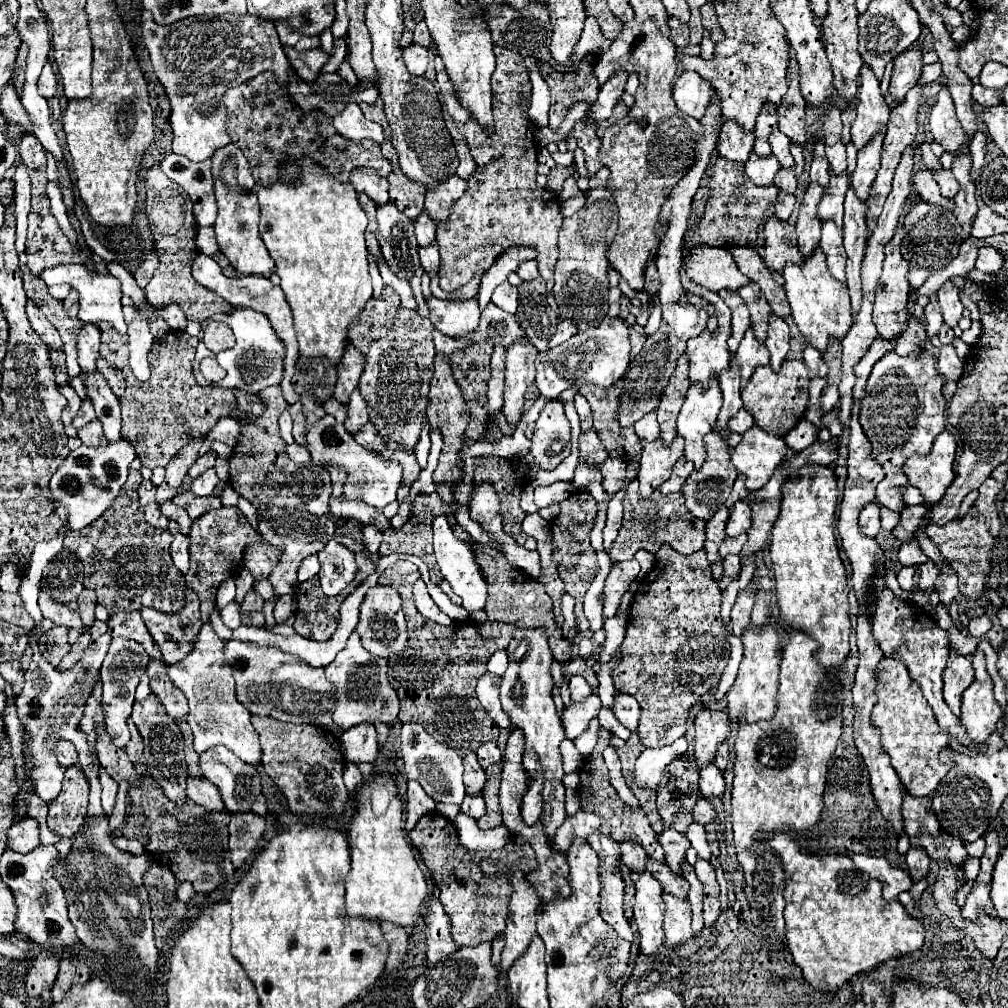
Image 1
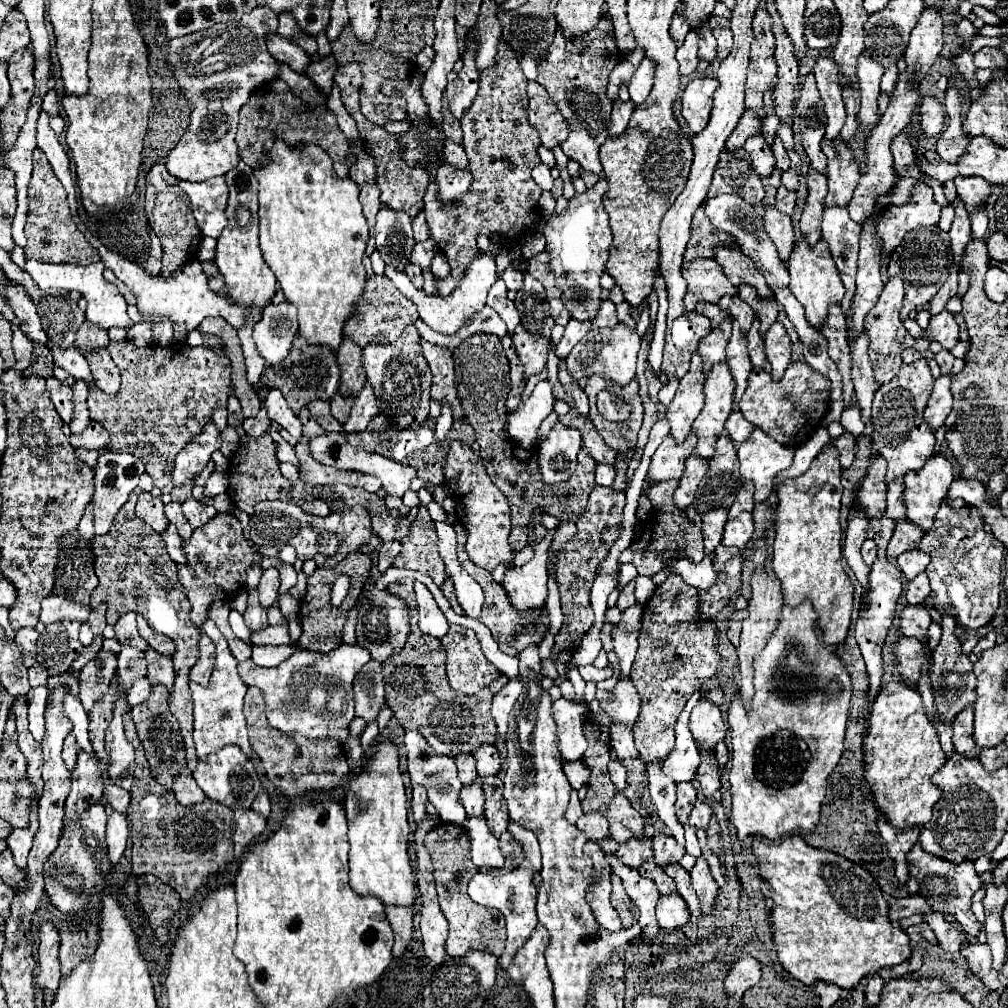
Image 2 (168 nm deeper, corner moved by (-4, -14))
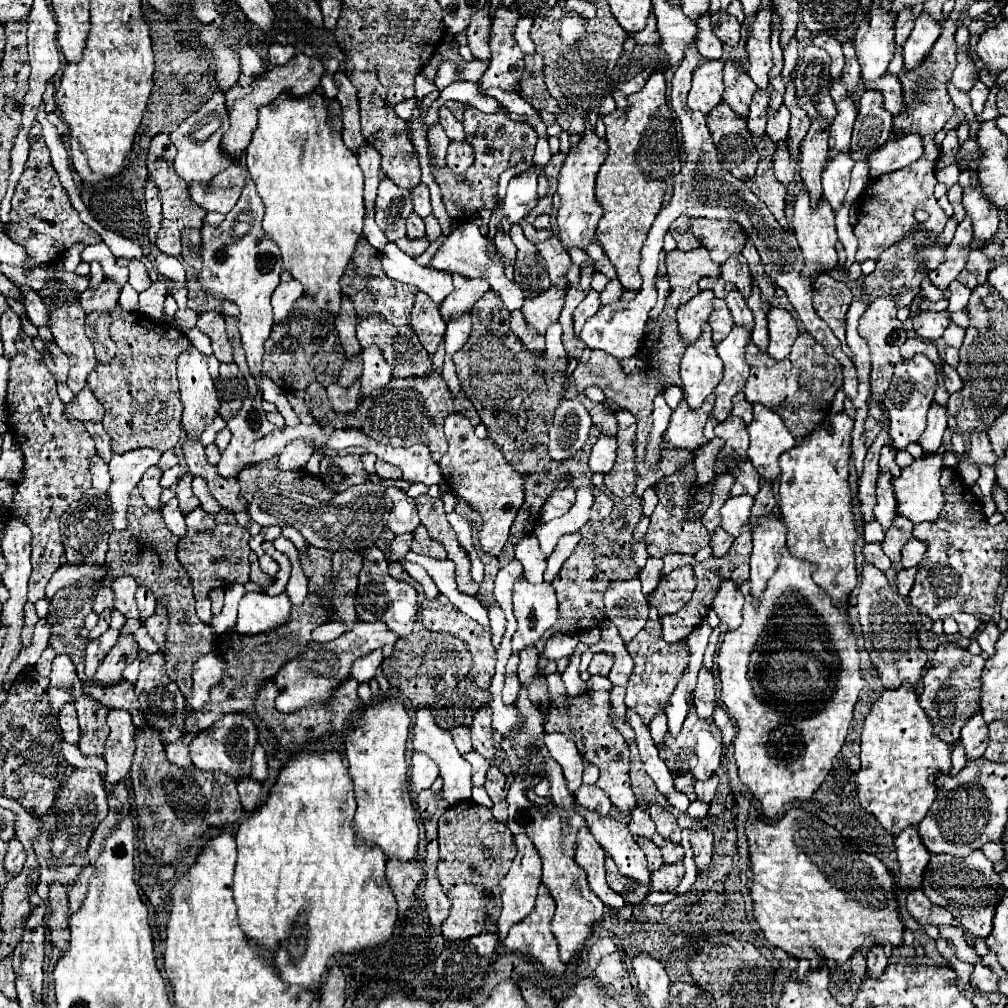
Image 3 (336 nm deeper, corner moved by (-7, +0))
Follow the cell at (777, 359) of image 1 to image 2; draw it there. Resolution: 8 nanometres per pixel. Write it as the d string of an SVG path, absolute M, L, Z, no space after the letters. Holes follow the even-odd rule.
M779 321L773 323L765 335L765 353L773 367L771 377L783 379L783 373L791 363L791 339Z

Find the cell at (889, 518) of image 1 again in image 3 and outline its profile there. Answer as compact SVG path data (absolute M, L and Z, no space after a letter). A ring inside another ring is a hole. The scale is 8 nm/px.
M876 520L865 523L863 534L865 543L882 542L884 535L881 525Z

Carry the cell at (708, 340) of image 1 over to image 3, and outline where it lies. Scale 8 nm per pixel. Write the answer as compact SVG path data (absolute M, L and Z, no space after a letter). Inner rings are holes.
M714 299L714 311L710 313L708 323L710 323L710 327L712 327L714 343L720 343L720 341L730 333L734 321L732 321L730 309L728 309L728 305L726 305L724 299Z

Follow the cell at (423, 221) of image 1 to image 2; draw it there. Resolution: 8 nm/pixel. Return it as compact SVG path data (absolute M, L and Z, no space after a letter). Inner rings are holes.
M419 213L415 219L413 219L413 235L415 235L415 241L425 241L429 239L429 227L427 227L427 221L425 221L425 215Z

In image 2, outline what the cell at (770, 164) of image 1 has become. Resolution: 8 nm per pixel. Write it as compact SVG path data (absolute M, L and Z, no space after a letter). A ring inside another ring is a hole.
M763 135L751 137L751 139L745 143L745 151L749 153L751 165L753 165L753 169L757 171L757 175L759 175L761 179L773 175L773 171L775 171L775 159L773 159L773 151L765 145Z

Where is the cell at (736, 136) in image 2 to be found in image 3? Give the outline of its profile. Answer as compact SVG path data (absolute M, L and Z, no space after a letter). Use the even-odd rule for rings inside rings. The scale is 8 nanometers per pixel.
M734 59L724 61L724 95L722 99L736 111L740 117L748 117L748 105L752 101L752 93L758 89L756 83L748 77L744 65Z

